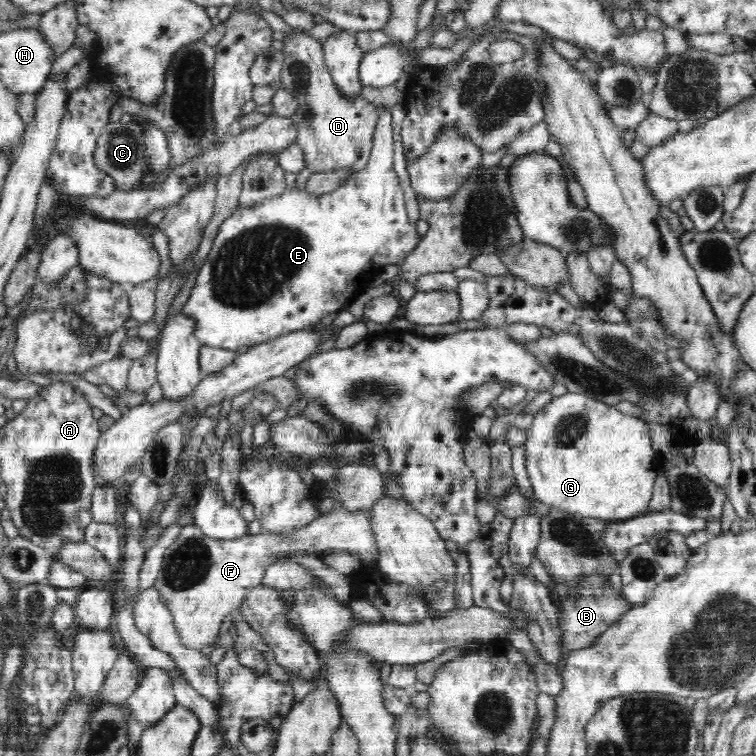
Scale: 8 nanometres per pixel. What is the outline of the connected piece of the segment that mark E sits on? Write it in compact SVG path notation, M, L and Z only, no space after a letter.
M377 107L377 111L379 112L379 119L374 130L371 156L366 168L353 172L352 176L348 177L342 184L339 184L331 193L316 195L310 194L305 190L298 191L294 188L269 198L262 204L252 206L252 208L239 206L222 222L218 234L214 238L214 244L198 272L195 286L182 309L184 315L192 317L196 321L194 335L196 335L202 346L224 348L237 353L242 346L254 347L291 332L313 328L327 314L340 311L341 308L348 305L353 298L358 296L360 290L368 286L370 268L376 270L378 266L382 266L382 260L384 260L384 264L400 265L408 256L408 252L416 248L420 238L416 231L416 224L411 224L408 221L408 212L404 205L404 193L393 167L394 143L392 139L392 124L390 123L392 122L392 115L390 109L385 109L384 107Z

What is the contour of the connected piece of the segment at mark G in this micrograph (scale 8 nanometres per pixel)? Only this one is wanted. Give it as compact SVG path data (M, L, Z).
M568 392L564 396L553 398L551 402L548 402L543 407L533 416L534 421L526 431L528 437L525 441L525 467L536 499L544 503L544 505L548 505L548 507L588 518L606 518L606 520L622 521L626 520L626 518L634 518L648 512L648 505L650 500L652 500L652 492L656 482L655 478L659 471L652 467L652 457L656 452L652 449L651 433L647 424L642 419L624 415L615 406L604 404L599 402L599 400L593 400L591 397L578 392Z

